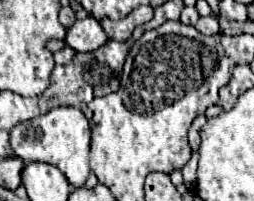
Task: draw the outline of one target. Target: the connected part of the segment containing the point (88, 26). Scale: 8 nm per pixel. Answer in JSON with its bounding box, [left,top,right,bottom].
[64,16,108,52]

